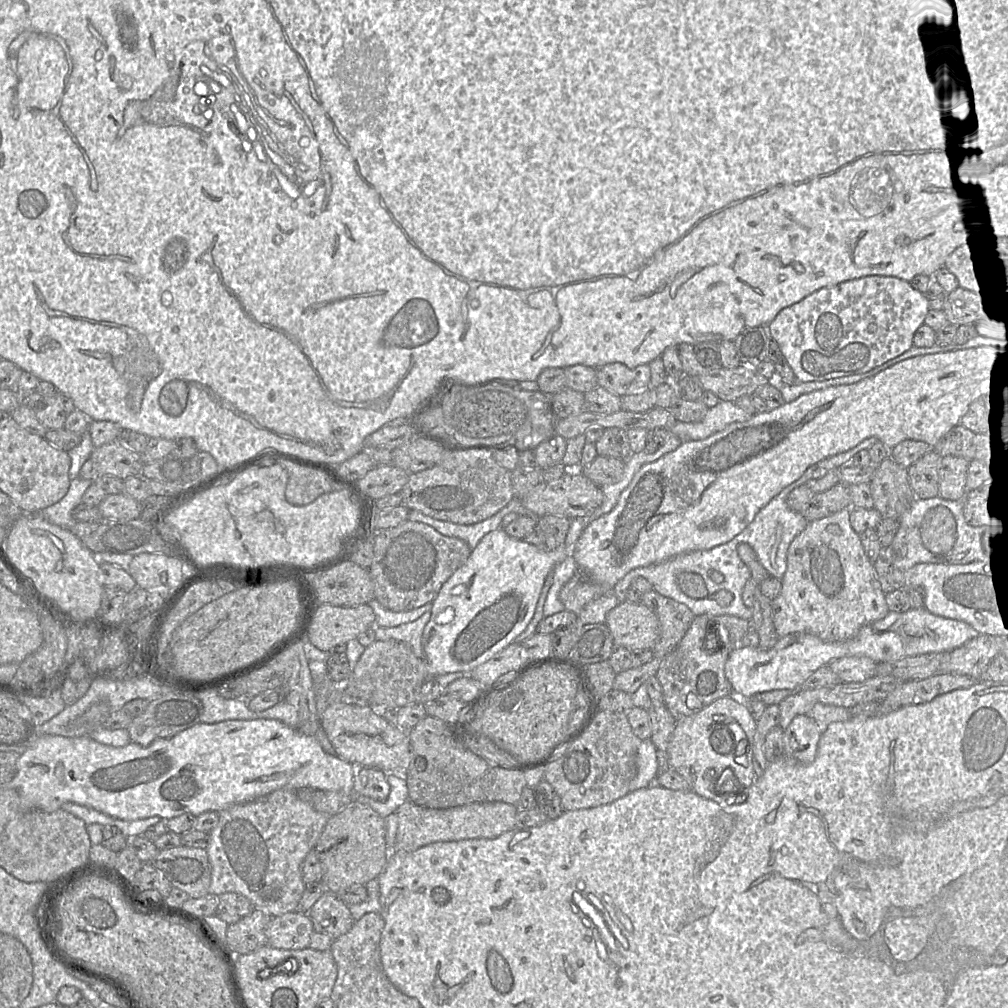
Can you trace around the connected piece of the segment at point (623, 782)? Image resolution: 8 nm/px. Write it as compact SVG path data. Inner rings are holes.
M600 711L593 715L591 720L589 721L587 728L585 731L580 735L580 737L574 741L571 745L564 748L558 756L550 762L545 768L543 772L544 779L553 787L555 792L561 798L561 803L563 806L564 811L572 811L572 810L579 810L579 809L586 809L586 808L594 808L601 805L606 805L612 803L619 798L624 797L626 794L630 792L629 784L634 779L637 774L637 751L641 744L642 740L638 738L628 721L627 712L609 712L609 711Z

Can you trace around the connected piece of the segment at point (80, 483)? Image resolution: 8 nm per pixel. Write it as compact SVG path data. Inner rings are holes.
M76 477L70 480L69 489L66 495L57 503L44 508L41 514L47 521L62 528L69 529L77 521L73 518L74 508L82 502L82 496L93 480Z

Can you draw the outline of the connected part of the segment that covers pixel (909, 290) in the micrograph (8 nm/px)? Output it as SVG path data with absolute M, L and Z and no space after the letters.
M865 276L849 281L845 281L832 287L824 287L801 301L782 309L769 324L771 338L776 341L782 354L792 368L797 382L825 381L855 374L869 372L885 362L903 354L913 346L913 337L916 330L924 324L925 317L929 312L929 299L923 293L914 289L911 284L903 279L892 276Z

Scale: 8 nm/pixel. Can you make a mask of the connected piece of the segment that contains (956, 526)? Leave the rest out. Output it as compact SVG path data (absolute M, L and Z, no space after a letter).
M941 497L915 499L900 516L899 529L892 543L882 549L881 557L906 572L916 564L969 564L982 562L979 528L969 526L963 514L963 502Z

